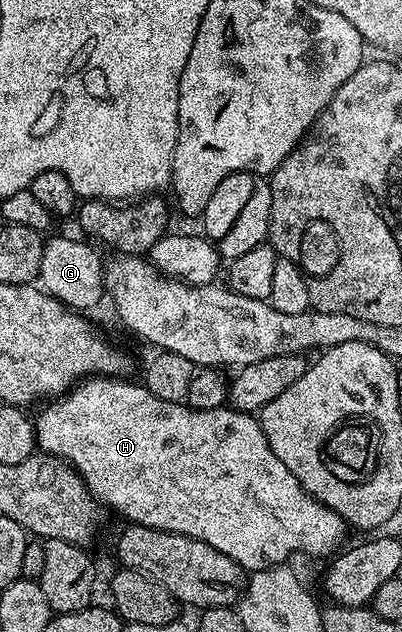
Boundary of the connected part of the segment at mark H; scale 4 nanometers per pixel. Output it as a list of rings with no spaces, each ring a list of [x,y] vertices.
[[[108,376],[87,378],[75,384],[65,396],[57,397],[43,408],[46,409],[36,416],[34,425],[37,447],[45,455],[58,456],[61,460],[68,461],[78,471],[80,478],[86,483],[88,490],[94,495],[99,505],[106,507],[107,504],[112,511],[127,516],[125,519],[131,524],[148,526],[161,532],[180,534],[204,542],[212,546],[212,550],[220,550],[220,554],[228,554],[228,558],[232,558],[232,562],[236,562],[247,573],[263,572],[266,568],[285,565],[289,561],[286,559],[293,552],[303,552],[306,556],[327,555],[326,557],[329,557],[339,547],[337,544],[341,542],[342,535],[348,532],[348,525],[340,518],[340,514],[336,514],[331,508],[324,506],[316,498],[312,498],[304,490],[304,486],[296,482],[292,470],[288,470],[288,466],[284,466],[284,462],[280,462],[280,458],[272,454],[272,446],[268,446],[268,438],[264,434],[257,415],[238,412],[229,406],[212,410],[196,410],[185,402],[168,402],[164,398],[156,398],[141,383],[129,384],[126,378]]]

